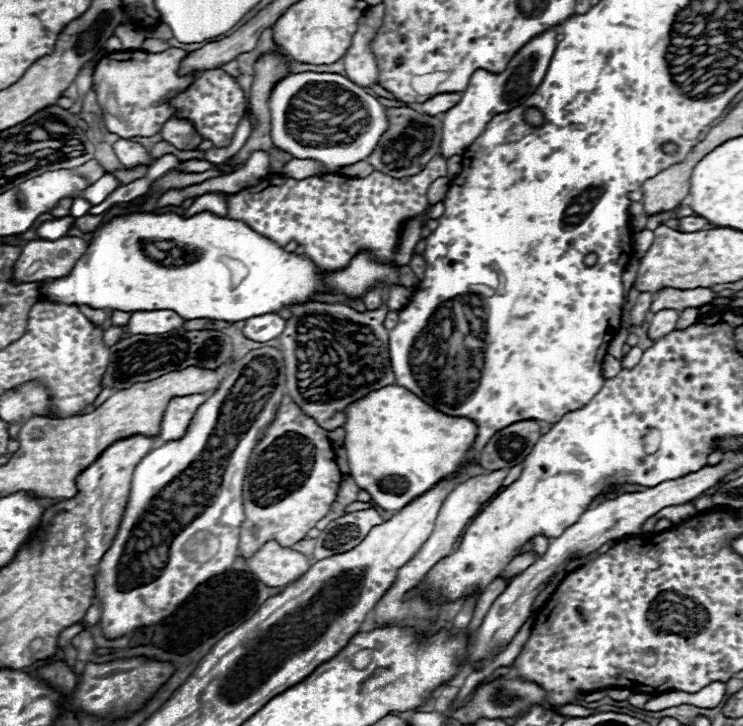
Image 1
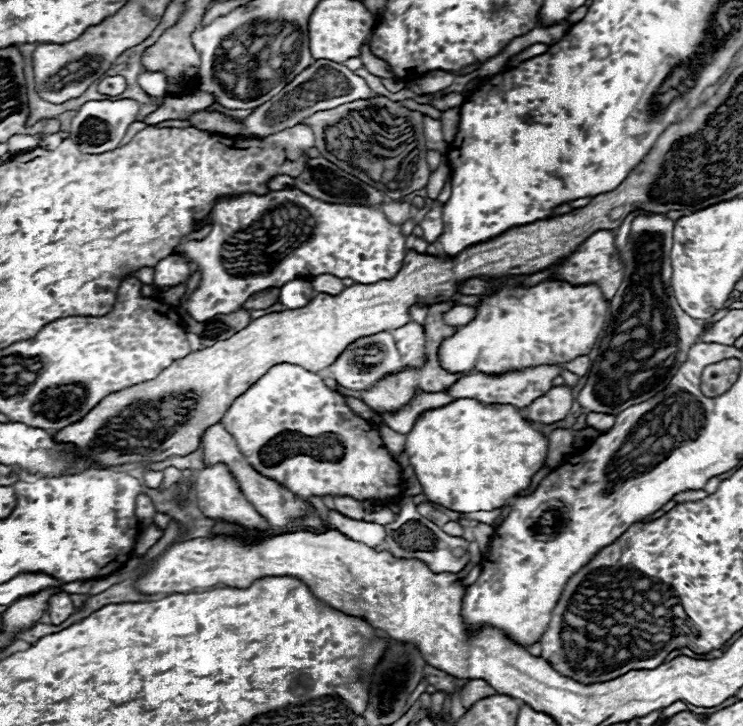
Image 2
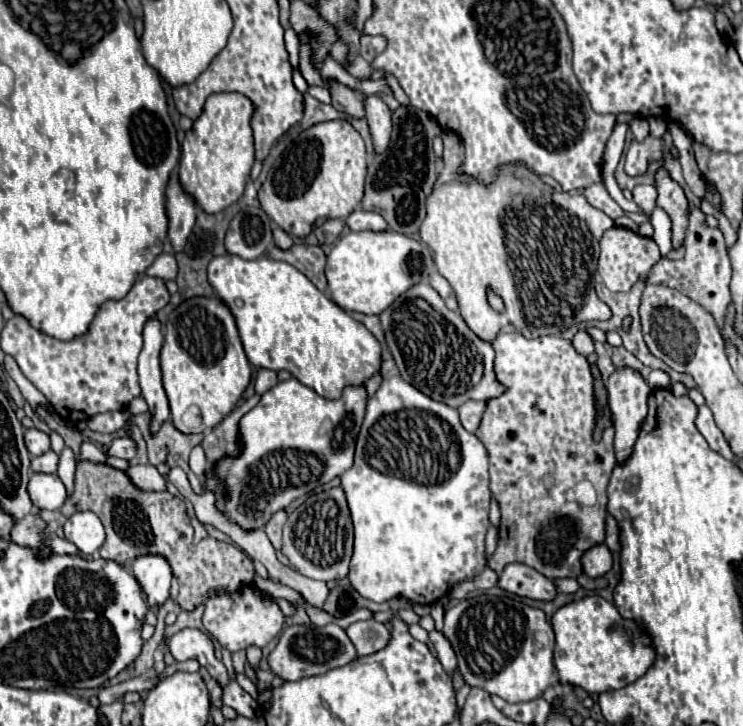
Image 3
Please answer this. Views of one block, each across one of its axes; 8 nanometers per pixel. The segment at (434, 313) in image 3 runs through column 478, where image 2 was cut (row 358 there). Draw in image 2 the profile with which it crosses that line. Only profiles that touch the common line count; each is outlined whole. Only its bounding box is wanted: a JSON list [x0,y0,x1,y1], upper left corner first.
[328,332,402,390]

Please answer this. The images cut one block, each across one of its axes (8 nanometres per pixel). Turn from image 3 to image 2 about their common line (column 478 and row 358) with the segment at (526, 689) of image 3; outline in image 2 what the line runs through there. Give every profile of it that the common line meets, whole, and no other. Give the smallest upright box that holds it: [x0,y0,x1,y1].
[578,212,704,414]

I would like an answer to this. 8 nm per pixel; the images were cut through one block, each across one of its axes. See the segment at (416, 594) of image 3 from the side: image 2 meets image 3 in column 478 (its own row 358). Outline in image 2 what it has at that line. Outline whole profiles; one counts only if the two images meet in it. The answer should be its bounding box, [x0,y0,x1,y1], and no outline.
[438,278,608,374]

